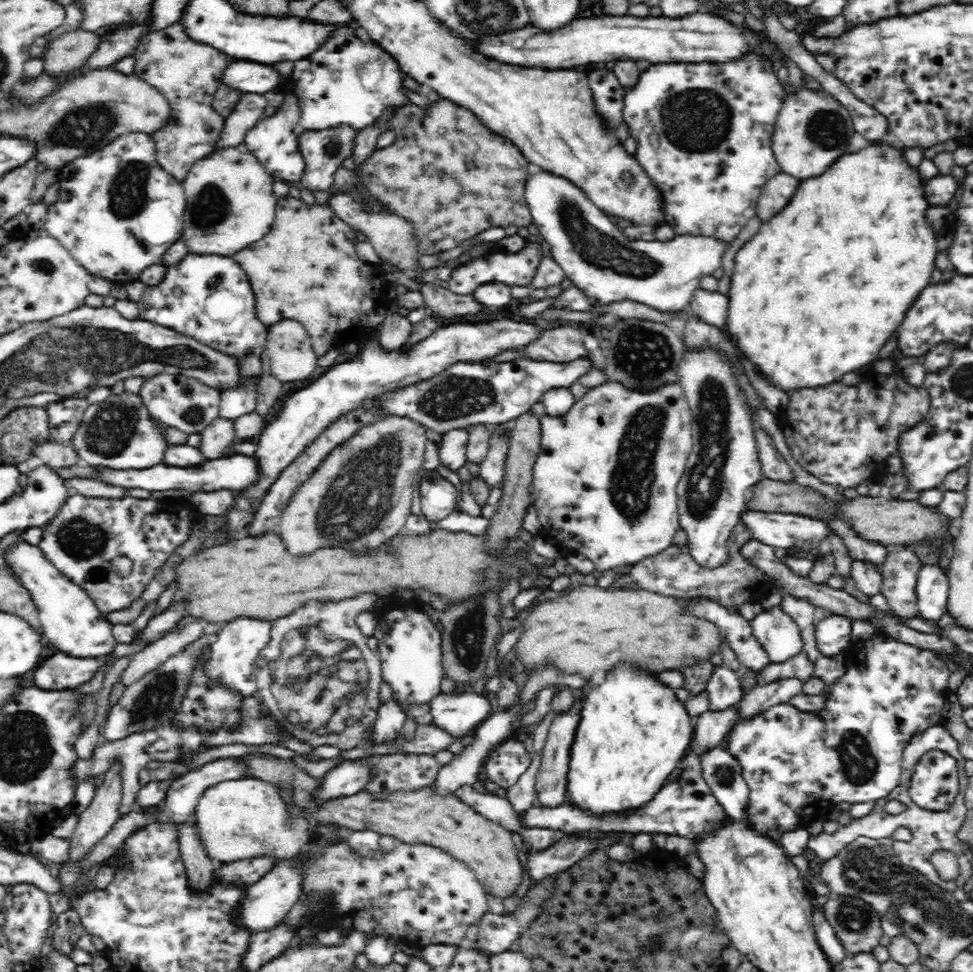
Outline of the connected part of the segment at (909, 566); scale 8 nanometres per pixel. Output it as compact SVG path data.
M904 547L901 551L888 552L888 558L881 569L882 594L895 616L919 618L915 603L914 585L916 573L922 564Z

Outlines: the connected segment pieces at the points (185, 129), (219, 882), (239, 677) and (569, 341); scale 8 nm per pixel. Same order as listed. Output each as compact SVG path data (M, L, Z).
M180 22L140 35L132 57L135 60L133 74L156 88L169 106L166 122L151 132L156 160L166 172L183 181L197 160L218 149L225 117L214 109L213 100L229 57L206 44L190 40Z
M270 859L240 860L219 864L213 872L213 884L218 887L244 889L262 879L276 864Z
M237 618L227 622L224 628L217 634L216 642L210 645L209 653L203 664L203 672L206 675L207 686L220 687L226 691L234 691L235 694L249 697L256 696L257 684L254 675L255 660L258 653L270 640L271 621L256 620L255 618Z
M556 327L542 332L538 340L524 348L516 348L516 351L535 361L565 363L578 357L588 357L582 339L585 334L574 327Z

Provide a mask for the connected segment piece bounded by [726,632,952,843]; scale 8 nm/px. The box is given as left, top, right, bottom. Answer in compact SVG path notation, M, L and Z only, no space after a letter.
M877 632L868 639L868 646L861 649L856 658L854 667L846 667L846 672L839 676L832 684L825 688L825 701L817 711L802 711L794 708L791 704L776 704L772 708L762 712L760 716L746 720L746 722L737 722L730 734L730 742L726 749L740 761L742 765L742 775L748 783L750 789L750 798L748 800L748 817L750 817L750 827L763 836L774 838L775 842L779 842L782 834L802 828L805 821L800 820L798 816L804 815L814 807L814 805L823 799L828 799L834 805L845 801L850 804L858 802L877 801L891 793L891 791L899 785L902 764L902 750L908 744L912 736L920 734L927 728L942 724L942 712L946 704L948 696L952 691L948 688L948 678L950 676L950 668L946 664L946 659L938 656L936 652L930 649L923 649L917 645L905 643L896 639L885 636L882 632Z

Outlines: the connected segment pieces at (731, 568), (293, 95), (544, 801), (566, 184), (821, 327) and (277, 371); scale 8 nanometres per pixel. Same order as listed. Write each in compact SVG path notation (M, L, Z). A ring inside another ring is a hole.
M742 523L734 528L729 536L729 549L732 560L728 564L713 571L700 568L688 554L686 545L669 546L665 551L657 555L645 558L634 565L630 565L628 575L634 579L640 589L648 592L658 592L664 596L676 596L676 598L689 599L695 596L714 598L720 605L730 610L739 609L746 602L753 601L753 598L762 598L766 594L766 582L770 579L762 574L762 571L748 564L738 552L739 546L746 540L751 539L751 533L746 531Z
M350 24L337 25L325 38L326 42L320 44L318 50L314 50L308 58L302 58L296 62L290 78L282 81L279 87L284 95L282 104L276 108L276 112L271 117L257 122L245 134L243 148L252 153L277 180L284 182L301 180L305 164L297 149L299 133L308 129L322 130L338 128L338 126L349 126L358 131L364 130L364 128L375 126L384 114L386 118L393 116L396 110L411 103L408 98L408 88L404 86L406 74L400 70L398 61L377 43L369 41L366 36L358 32L357 27L354 30L348 26Z
M575 699L574 708L570 712L555 715L549 726L541 761L535 776L534 790L536 791L535 806L537 808L558 808L558 806L562 806L562 804L567 802L565 786L569 767L570 747L579 721L579 709L580 699Z
M546 169L529 170L524 196L534 233L545 242L547 255L562 266L572 284L590 295L594 305L632 299L675 316L690 309L690 301L704 276L720 274L718 268L728 250L729 241L721 237L690 233L673 233L664 242L630 240L574 181Z
M888 142L877 143L858 150L858 154L846 154L836 164L832 164L822 176L804 180L798 186L798 192L794 194L794 200L770 222L764 222L758 232L742 244L742 248L736 252L735 267L731 276L730 290L727 293L728 310L726 311L725 328L729 338L735 347L742 352L742 356L756 366L758 374L774 388L782 392L802 390L802 388L818 388L832 382L842 380L844 374L858 370L860 366L872 362L882 344L894 334L902 318L906 316L910 304L916 300L916 294L928 284L930 270L934 268L934 254L936 254L936 240L930 232L930 228L924 222L924 210L928 206L920 192L921 180L924 179L918 173L918 169L912 167L904 155L902 147Z
M292 319L268 327L263 353L269 359L271 374L283 383L308 380L319 357L304 325Z

